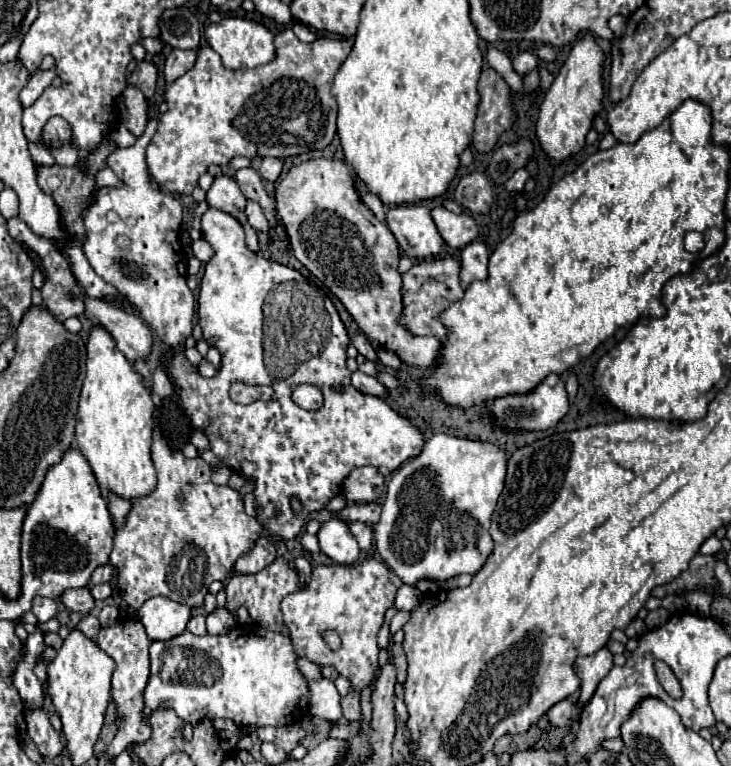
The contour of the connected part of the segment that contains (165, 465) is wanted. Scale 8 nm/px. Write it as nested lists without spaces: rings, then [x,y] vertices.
[[[159,428],[153,432],[151,460],[157,472],[157,486],[151,494],[133,500],[133,510],[127,516],[125,528],[119,528],[113,540],[109,562],[117,568],[117,586],[123,600],[135,610],[153,596],[165,596],[191,608],[201,608],[209,584],[213,580],[225,582],[231,576],[239,554],[245,554],[251,548],[251,538],[255,538],[265,526],[255,516],[245,514],[243,498],[237,490],[211,482],[209,464],[203,458],[189,460],[181,452],[171,452]]]

